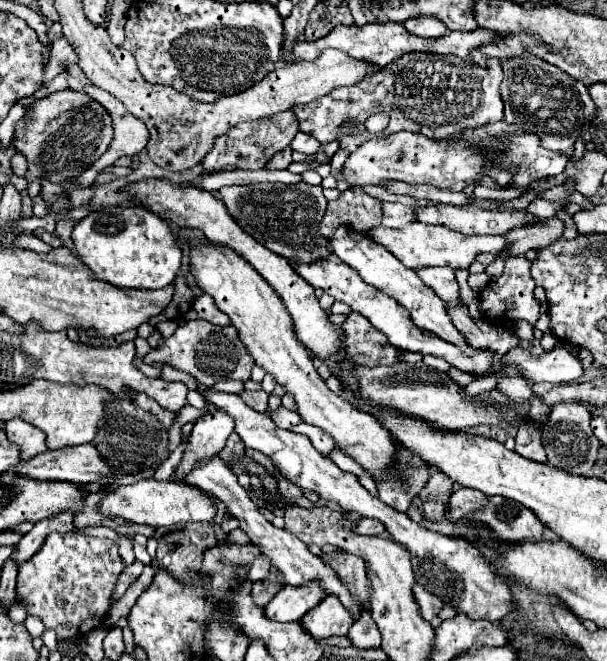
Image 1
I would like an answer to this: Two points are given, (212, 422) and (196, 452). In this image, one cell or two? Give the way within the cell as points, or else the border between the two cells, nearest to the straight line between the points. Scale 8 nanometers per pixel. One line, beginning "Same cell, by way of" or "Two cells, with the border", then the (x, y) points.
Same cell, by way of (205, 437)

